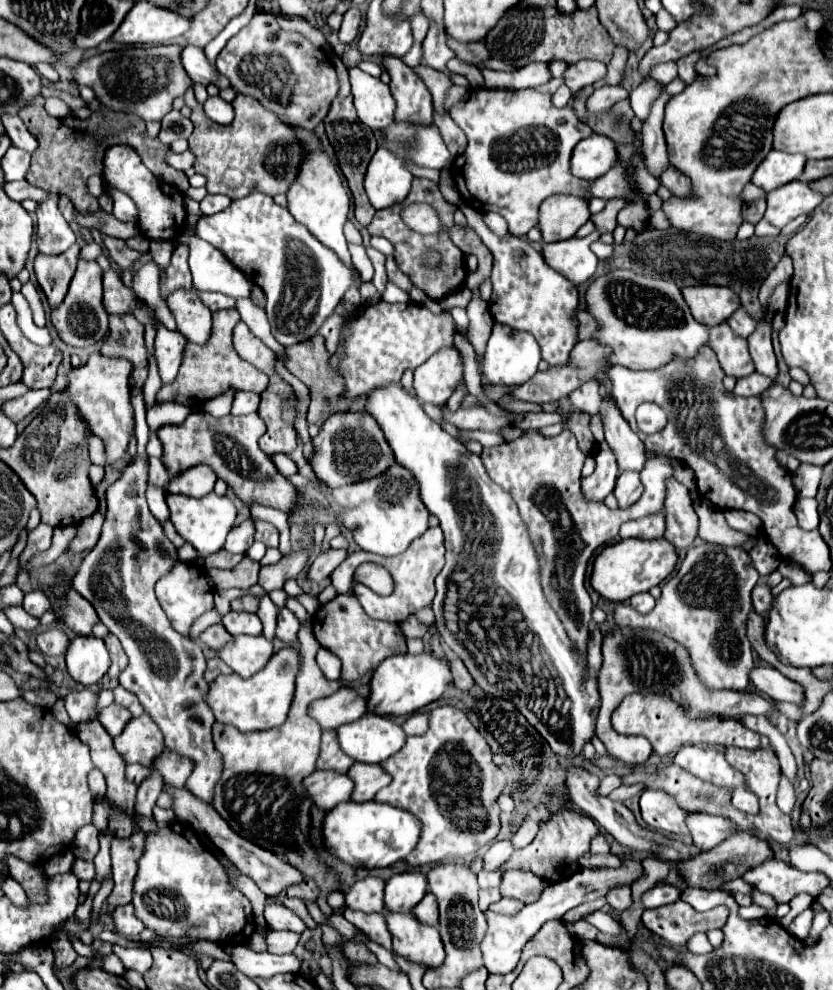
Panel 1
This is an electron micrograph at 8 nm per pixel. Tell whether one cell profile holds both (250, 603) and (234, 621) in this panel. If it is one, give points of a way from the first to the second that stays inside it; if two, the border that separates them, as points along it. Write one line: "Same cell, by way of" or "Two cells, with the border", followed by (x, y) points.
Two cells, with the border (232, 609), (235, 611), (257, 613)

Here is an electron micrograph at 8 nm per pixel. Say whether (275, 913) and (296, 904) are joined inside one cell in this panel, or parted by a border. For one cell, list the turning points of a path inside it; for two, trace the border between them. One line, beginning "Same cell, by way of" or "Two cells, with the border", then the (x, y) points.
Two cells, with the border (281, 903), (284, 906), (286, 906), (286, 908), (292, 909), (304, 921), (304, 924), (307, 927)

